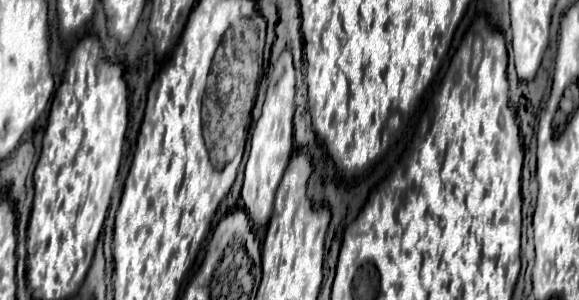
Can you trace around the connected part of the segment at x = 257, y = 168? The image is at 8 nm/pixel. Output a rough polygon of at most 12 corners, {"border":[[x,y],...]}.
{"border":[[294,66],[270,74],[246,162],[242,204],[268,228],[294,150]]}

